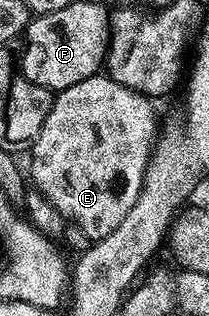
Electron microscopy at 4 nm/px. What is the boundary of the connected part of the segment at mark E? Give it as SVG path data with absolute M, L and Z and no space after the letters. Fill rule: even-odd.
M106 74L90 76L85 82L77 82L77 86L69 86L64 92L58 93L51 101L51 109L45 118L45 126L41 126L41 134L37 134L34 144L29 149L31 156L31 172L29 168L29 180L35 188L52 204L54 211L62 216L64 221L79 224L79 228L88 236L88 241L94 242L113 234L117 226L121 226L121 218L133 210L133 202L137 202L137 194L143 185L143 175L147 169L147 159L151 156L152 145L157 135L157 120L155 124L155 112L151 109L152 101L143 93L137 92L125 85L118 84Z

